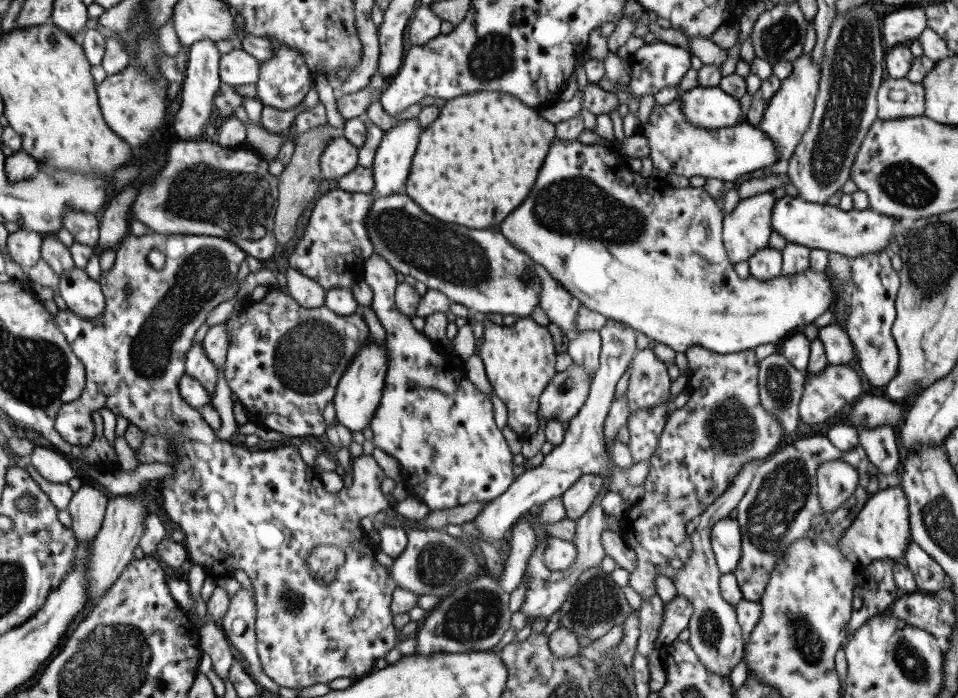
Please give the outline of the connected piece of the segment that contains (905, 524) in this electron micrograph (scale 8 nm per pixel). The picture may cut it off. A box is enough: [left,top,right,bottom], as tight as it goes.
[836,484,909,570]

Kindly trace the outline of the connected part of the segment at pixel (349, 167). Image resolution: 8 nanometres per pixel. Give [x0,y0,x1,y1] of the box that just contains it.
[319,135,358,179]

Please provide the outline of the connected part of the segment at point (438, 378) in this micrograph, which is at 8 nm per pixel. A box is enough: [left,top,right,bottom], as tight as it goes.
[364,252,513,510]

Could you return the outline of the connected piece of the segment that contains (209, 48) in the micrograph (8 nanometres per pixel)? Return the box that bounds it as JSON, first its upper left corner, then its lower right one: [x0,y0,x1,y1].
[168,39,221,138]

